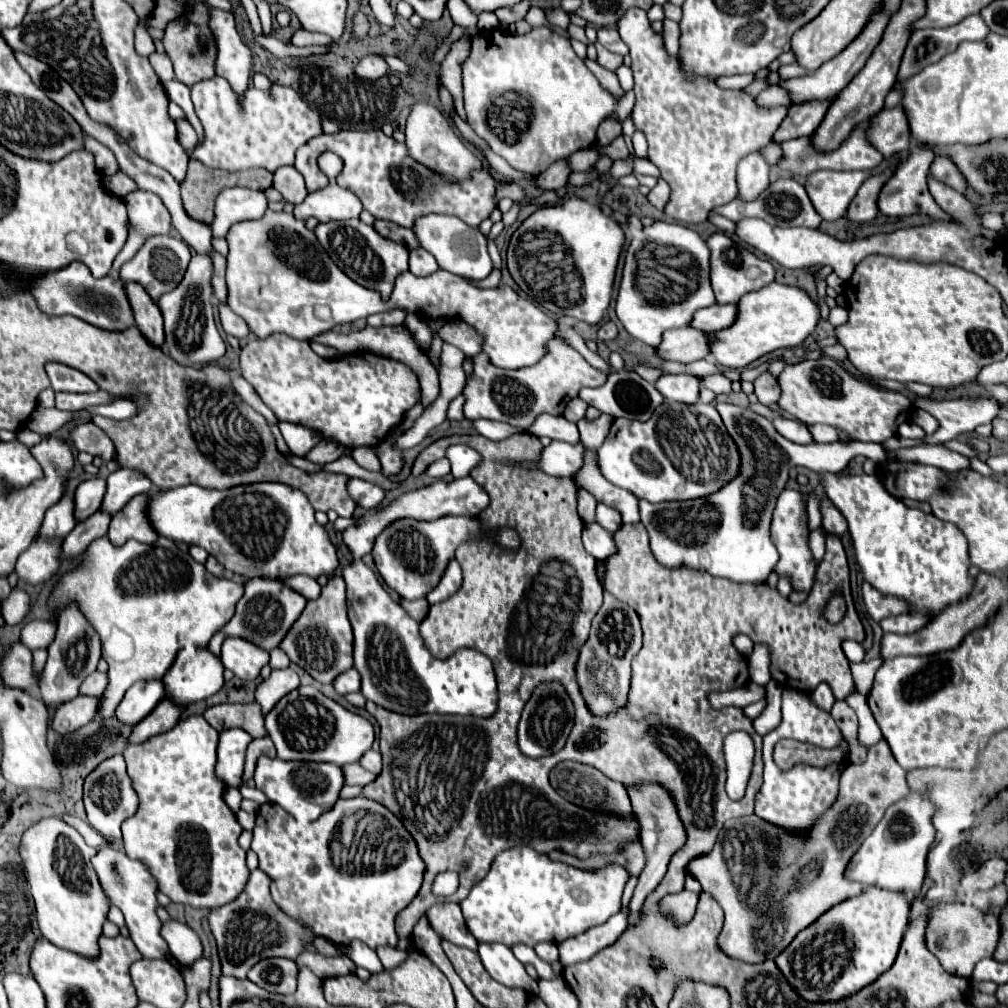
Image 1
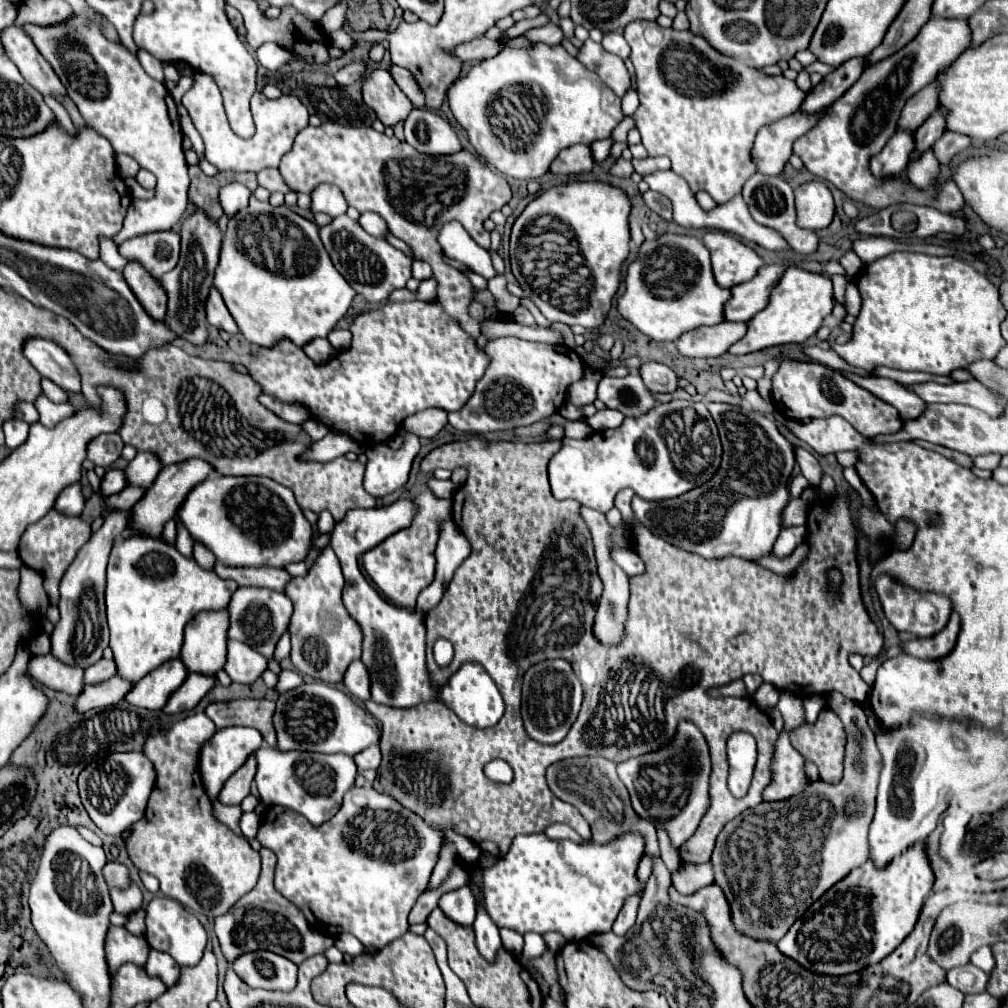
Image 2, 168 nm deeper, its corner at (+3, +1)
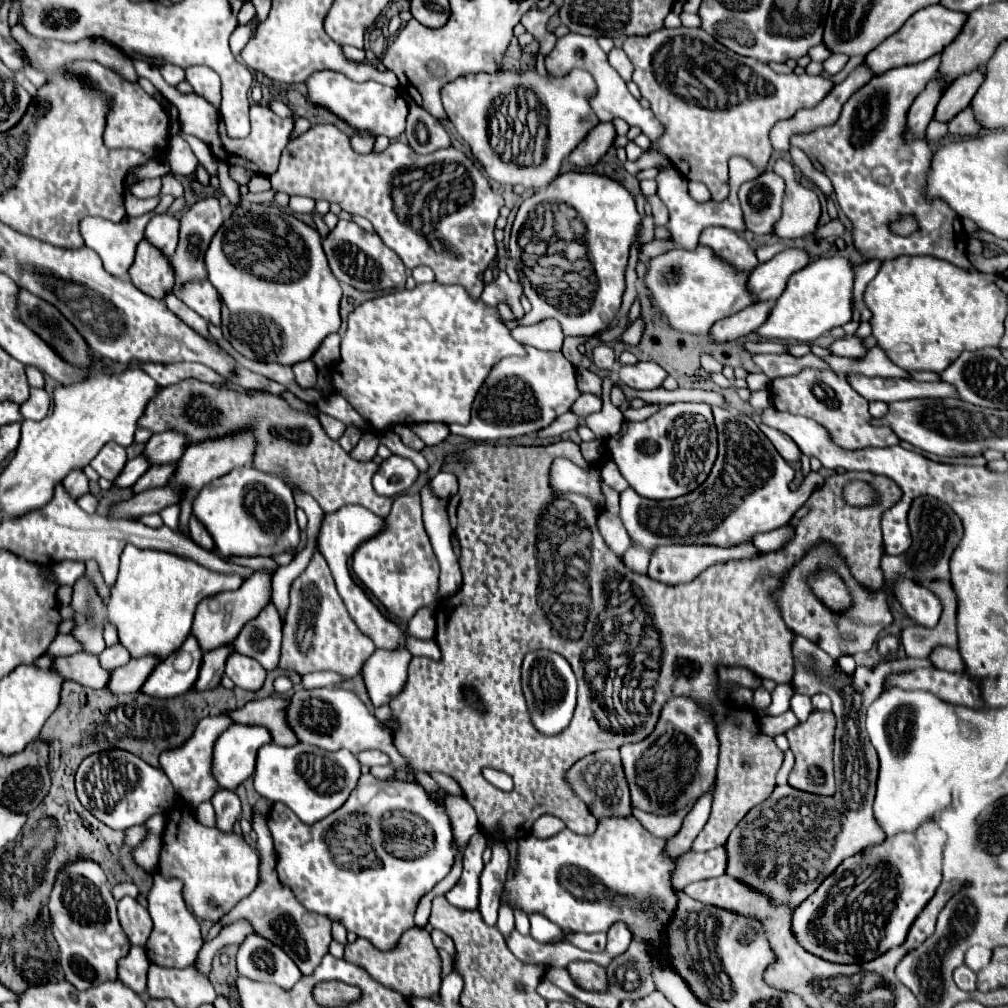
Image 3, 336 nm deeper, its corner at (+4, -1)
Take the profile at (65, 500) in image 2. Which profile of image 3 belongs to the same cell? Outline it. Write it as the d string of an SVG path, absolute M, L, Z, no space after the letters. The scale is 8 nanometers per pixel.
M82 470L70 472L70 474L62 480L62 486L64 486L64 490L70 494L72 500L78 500L80 496L84 496L84 494L90 492L90 488L88 488L88 478L86 478L86 474L84 474Z

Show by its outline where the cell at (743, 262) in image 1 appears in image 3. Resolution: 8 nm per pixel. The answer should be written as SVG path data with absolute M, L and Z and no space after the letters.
M706 228L700 236L700 244L712 248L718 258L726 260L738 272L750 272L758 264L758 258L748 242L726 228Z

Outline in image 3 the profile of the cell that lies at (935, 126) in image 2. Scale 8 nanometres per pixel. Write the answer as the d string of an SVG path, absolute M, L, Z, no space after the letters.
M974 70L966 76L960 76L960 80L954 80L952 86L948 86L948 90L942 94L942 98L936 106L936 112L934 112L934 120L948 122L958 112L962 112L970 104L970 100L974 98L980 82L982 82L980 70Z

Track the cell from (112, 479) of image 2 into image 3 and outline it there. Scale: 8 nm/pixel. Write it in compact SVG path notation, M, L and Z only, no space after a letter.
M136 456L134 460L128 460L126 466L124 466L124 470L120 472L120 476L114 480L114 486L118 486L118 488L130 488L148 468L150 468L150 464L142 456Z

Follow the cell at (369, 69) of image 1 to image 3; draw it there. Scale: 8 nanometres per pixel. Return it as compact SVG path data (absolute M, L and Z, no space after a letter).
M316 72L308 82L308 98L316 104L322 104L330 112L338 114L342 120L346 120L356 130L372 130L378 136L384 134L388 138L396 138L404 132L404 122L408 114L408 104L402 100L400 92L396 88L384 86L380 82L350 82L340 72Z

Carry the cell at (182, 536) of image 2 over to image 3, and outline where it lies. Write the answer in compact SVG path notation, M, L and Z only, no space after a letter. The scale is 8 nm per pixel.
M178 504L166 506L166 508L160 512L160 516L162 516L162 520L164 520L164 524L166 524L168 528L172 528L172 530L178 532L178 528L180 528L180 506L178 506Z

